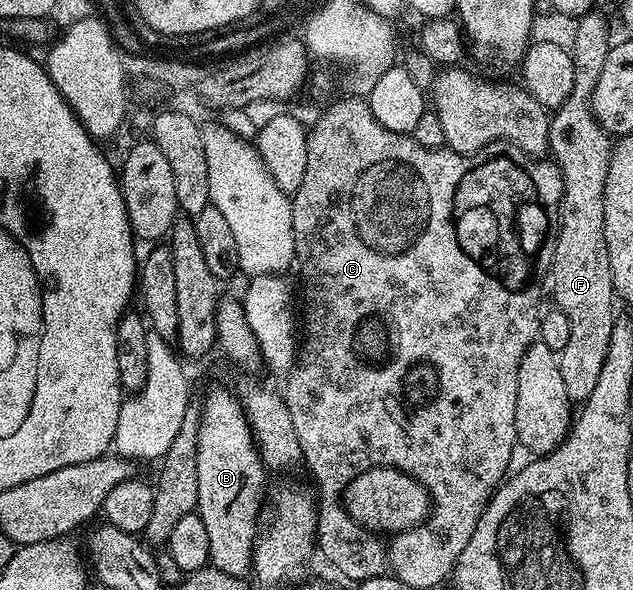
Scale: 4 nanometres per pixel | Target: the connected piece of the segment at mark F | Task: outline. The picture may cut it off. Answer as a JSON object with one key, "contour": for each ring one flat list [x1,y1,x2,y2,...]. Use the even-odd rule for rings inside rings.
{"contour":[[573,90,549,123,548,148,555,153,553,157,564,183,549,282,559,307,565,306,569,321,569,335,559,353,565,361,604,361,615,318,611,313,615,298,613,273,603,227,603,187,611,141,593,118,591,100,592,94,577,95]]}

